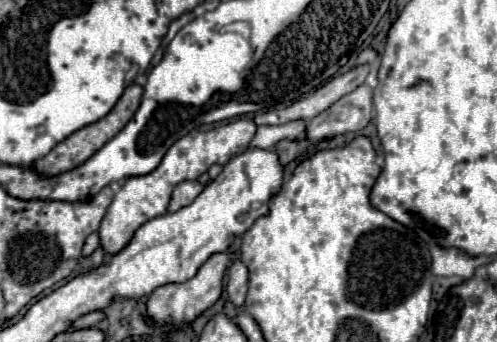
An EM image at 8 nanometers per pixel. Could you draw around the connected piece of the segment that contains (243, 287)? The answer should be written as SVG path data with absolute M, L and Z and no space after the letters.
M236 260L236 262L228 268L226 292L228 292L232 304L244 306L246 292L248 292L248 270L246 270L246 266L244 266L240 260Z

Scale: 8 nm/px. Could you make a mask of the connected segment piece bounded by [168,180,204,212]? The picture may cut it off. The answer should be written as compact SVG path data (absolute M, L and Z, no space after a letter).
M190 180L188 182L180 182L172 192L172 198L170 198L170 204L168 204L168 212L176 212L182 206L188 206L202 190L204 190L204 186L198 184L198 182L190 182Z

